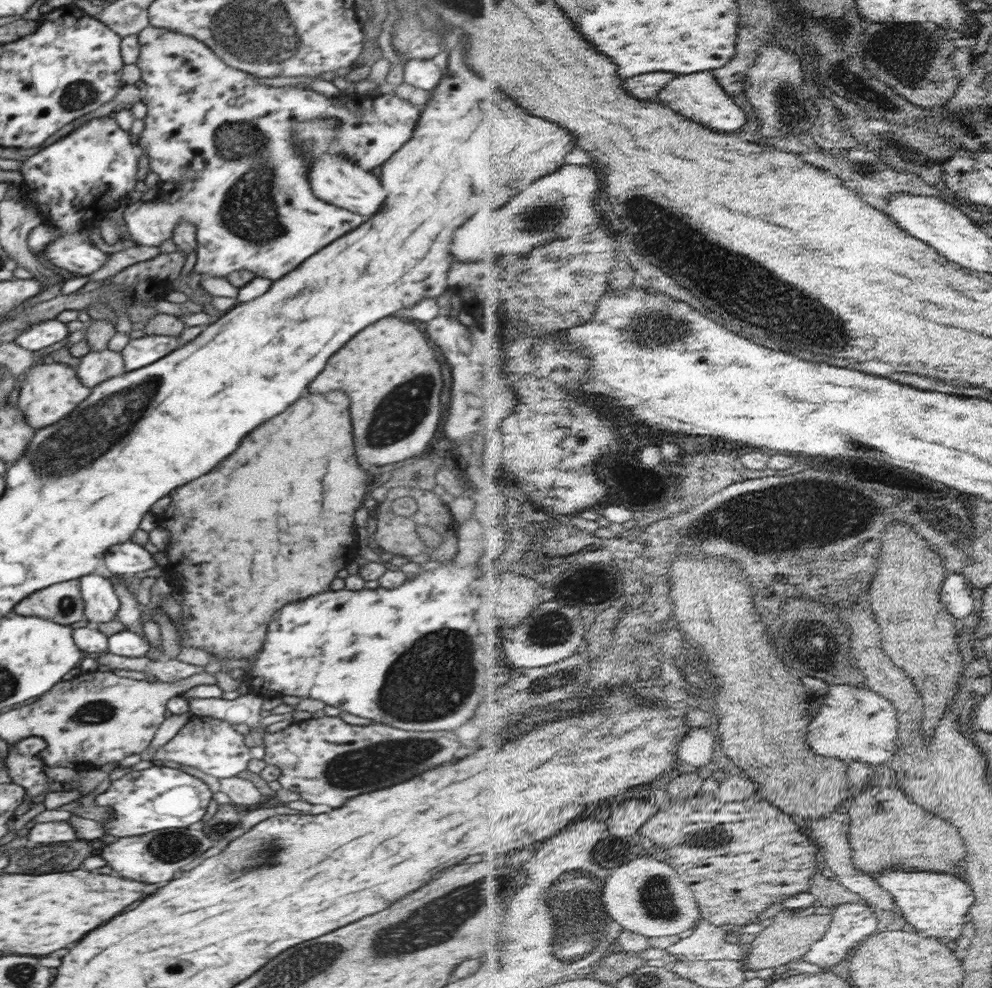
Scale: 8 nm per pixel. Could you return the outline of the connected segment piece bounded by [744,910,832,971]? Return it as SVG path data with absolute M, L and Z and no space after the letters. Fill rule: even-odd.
M790 910L780 912L776 918L776 924L772 924L766 932L762 932L762 936L757 936L752 943L753 948L748 950L748 957L744 960L746 968L754 971L778 968L778 966L798 961L800 958L804 959L812 951L814 944L822 941L828 935L830 931L828 924L832 924L831 919L832 914L812 914L812 916L801 917Z

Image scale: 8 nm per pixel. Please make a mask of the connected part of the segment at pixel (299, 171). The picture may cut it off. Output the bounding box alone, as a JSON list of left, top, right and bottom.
[123,25,422,280]

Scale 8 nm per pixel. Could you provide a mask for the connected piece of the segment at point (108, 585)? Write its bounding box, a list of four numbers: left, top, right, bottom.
[80,572,121,627]

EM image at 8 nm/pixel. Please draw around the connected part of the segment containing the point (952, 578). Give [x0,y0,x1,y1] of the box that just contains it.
[942,571,975,622]

